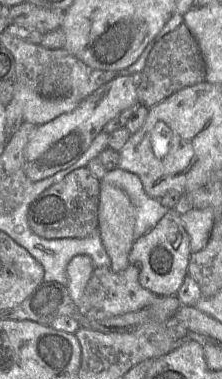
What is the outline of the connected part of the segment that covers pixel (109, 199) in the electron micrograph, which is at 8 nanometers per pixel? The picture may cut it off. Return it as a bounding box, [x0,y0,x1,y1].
[98,183,135,272]

